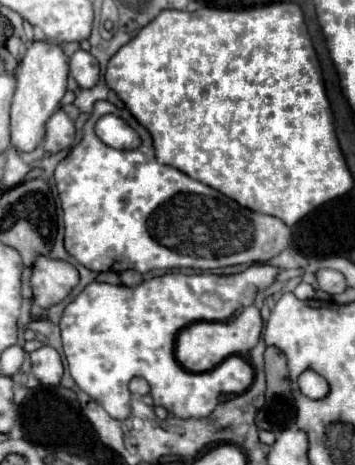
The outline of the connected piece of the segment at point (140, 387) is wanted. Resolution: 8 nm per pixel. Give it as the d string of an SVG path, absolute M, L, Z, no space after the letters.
M135 377L135 379L131 379L131 383L129 383L129 391L131 391L133 395L143 397L143 395L149 393L149 383L147 383L145 379L141 379L141 377Z

